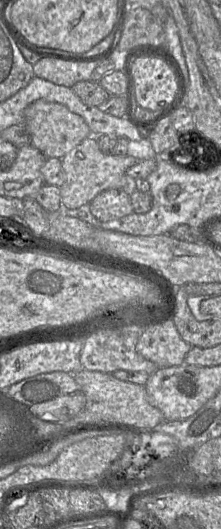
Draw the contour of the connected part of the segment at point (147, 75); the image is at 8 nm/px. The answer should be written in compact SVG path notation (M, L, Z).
M140 57L134 62L132 72L136 102L143 108L166 107L180 93L180 77L166 58Z

